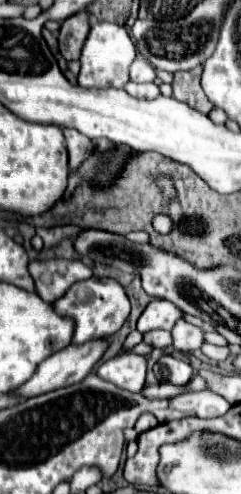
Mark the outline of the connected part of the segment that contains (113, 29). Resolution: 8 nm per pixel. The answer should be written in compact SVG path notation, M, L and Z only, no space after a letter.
M92 22L88 40L82 48L80 56L80 74L78 74L78 84L82 88L124 88L126 82L130 80L130 64L136 58L136 46L132 38L128 36L126 28L110 22Z

